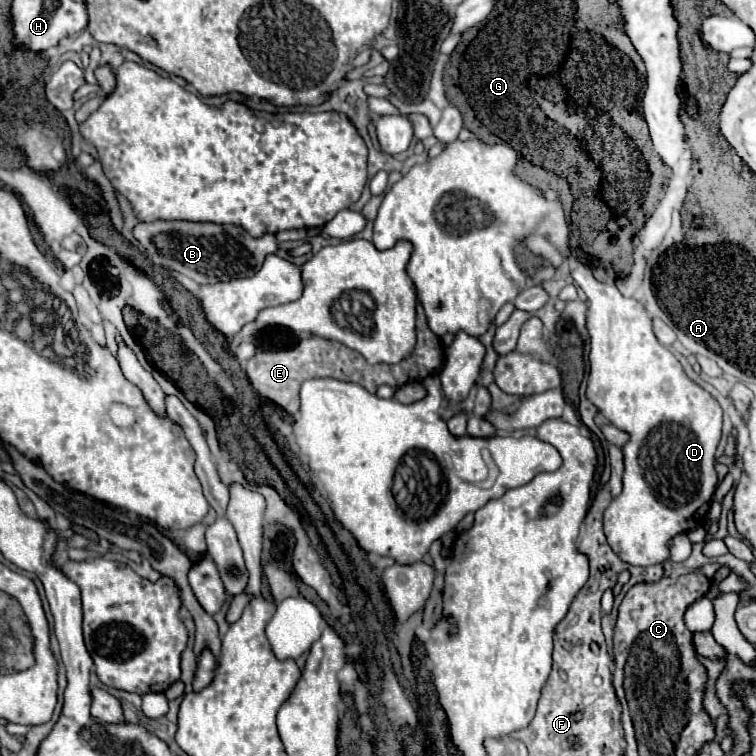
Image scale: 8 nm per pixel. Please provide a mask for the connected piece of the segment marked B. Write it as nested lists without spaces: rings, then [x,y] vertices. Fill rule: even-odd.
[[[153,221],[153,223],[137,223],[133,227],[133,237],[137,241],[139,251],[143,251],[155,265],[177,271],[199,285],[231,281],[239,277],[251,277],[263,265],[265,257],[279,251],[275,235],[263,235],[261,239],[253,239],[247,231],[235,225],[215,225],[215,223],[191,223],[191,221]]]

